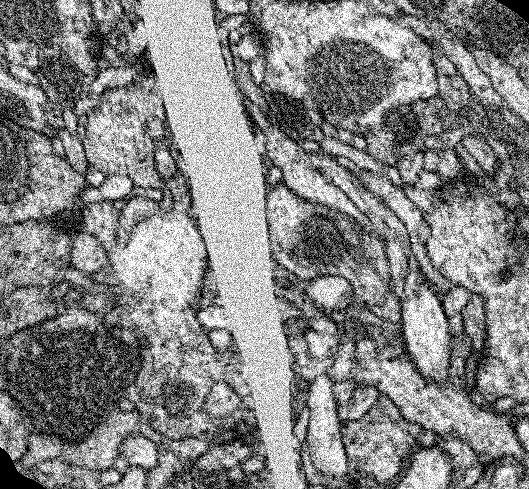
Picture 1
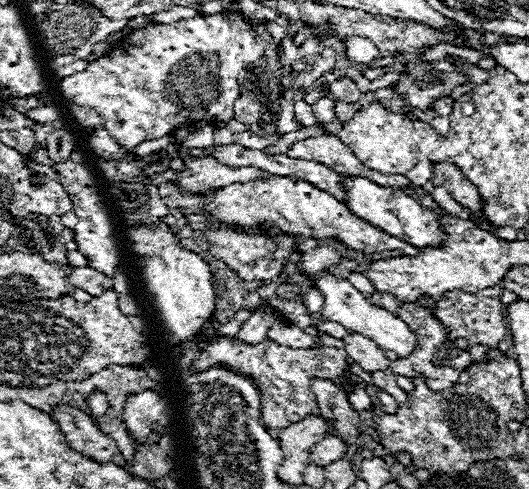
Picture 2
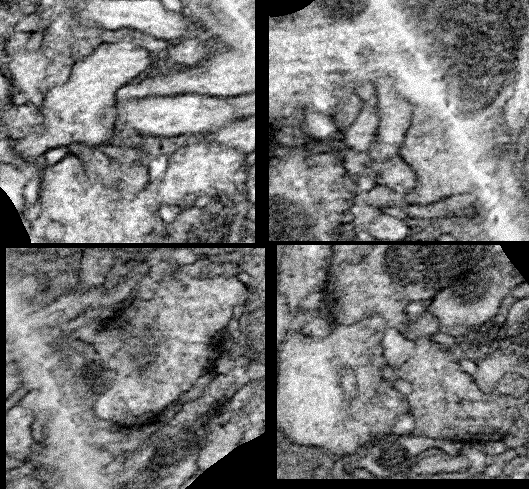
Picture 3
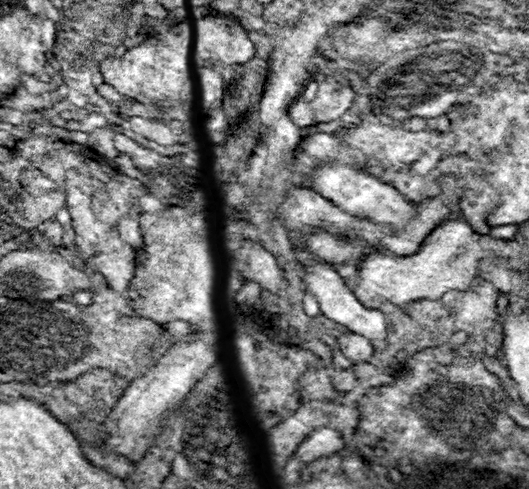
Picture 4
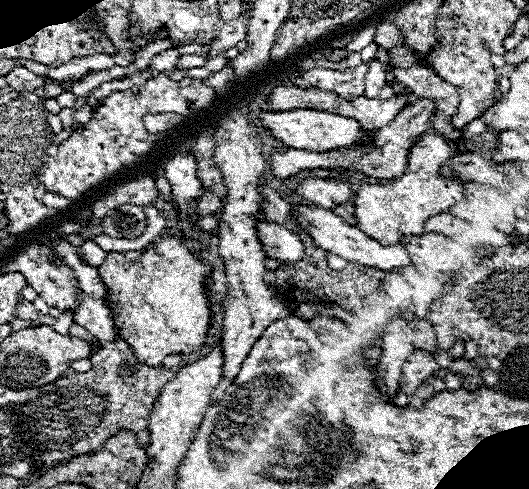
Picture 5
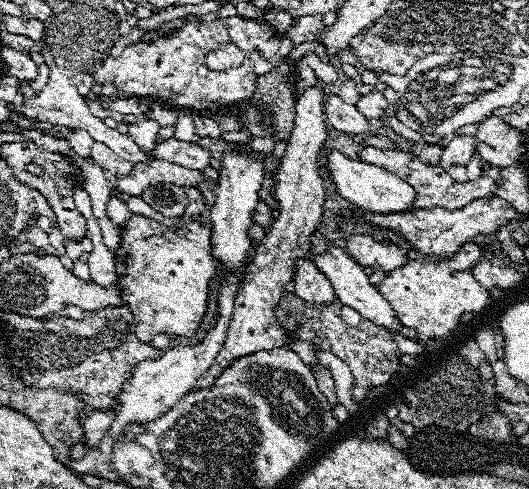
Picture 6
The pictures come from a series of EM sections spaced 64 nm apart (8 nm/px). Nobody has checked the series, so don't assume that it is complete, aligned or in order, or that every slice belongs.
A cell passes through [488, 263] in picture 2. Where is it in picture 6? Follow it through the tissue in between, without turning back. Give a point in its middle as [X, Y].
[424, 297]

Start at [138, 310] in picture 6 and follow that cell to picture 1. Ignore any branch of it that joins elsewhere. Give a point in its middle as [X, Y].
[157, 273]

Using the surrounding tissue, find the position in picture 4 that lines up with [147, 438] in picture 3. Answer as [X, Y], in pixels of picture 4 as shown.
[229, 1]

